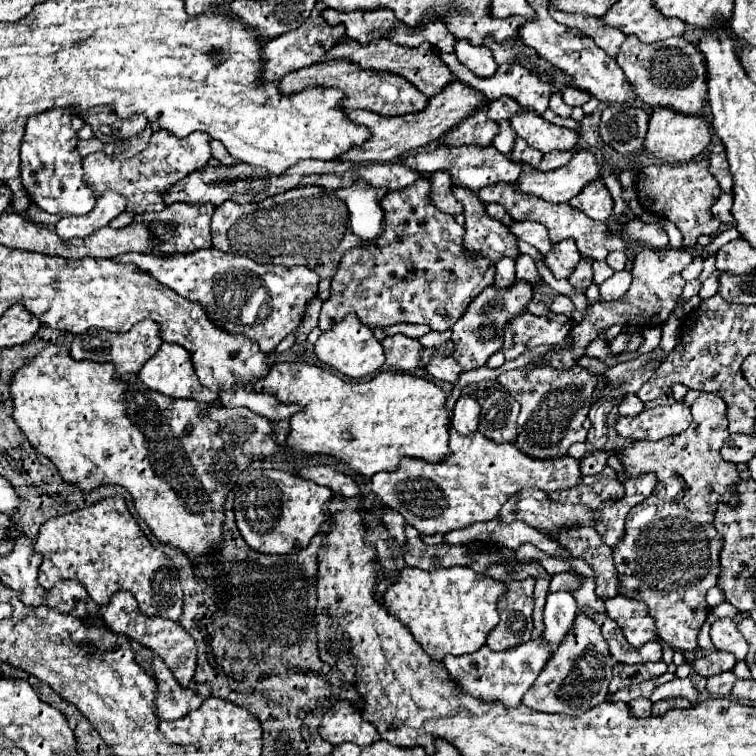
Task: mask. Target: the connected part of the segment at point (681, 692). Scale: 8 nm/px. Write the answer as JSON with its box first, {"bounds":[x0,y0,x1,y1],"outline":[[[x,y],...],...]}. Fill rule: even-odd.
{"bounds":[651,679,697,703],"outline":[[[675,679],[671,683],[665,683],[665,685],[659,685],[655,687],[655,691],[651,693],[651,701],[657,703],[661,699],[667,699],[667,697],[687,697],[691,703],[697,699],[697,691],[691,683],[691,679]]]}

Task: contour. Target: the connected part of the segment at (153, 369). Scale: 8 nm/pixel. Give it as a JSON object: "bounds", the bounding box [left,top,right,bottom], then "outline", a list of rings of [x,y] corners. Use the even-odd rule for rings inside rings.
{"bounds":[139,343,217,403],"outline":[[[165,343],[155,357],[143,365],[139,379],[149,389],[173,399],[195,399],[199,403],[211,403],[217,399],[213,391],[197,381],[191,355],[175,343]]]}

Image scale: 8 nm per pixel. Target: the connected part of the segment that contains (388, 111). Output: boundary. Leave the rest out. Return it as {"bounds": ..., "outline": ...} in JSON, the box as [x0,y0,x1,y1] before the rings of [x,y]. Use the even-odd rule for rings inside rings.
{"bounds":[279,59,429,117],"outline":[[[325,59],[311,67],[289,73],[279,81],[281,93],[299,93],[301,89],[307,89],[311,85],[337,87],[337,89],[345,91],[345,95],[347,95],[343,99],[345,109],[367,109],[367,111],[387,115],[387,117],[419,113],[427,107],[427,101],[429,101],[429,97],[423,95],[419,89],[415,89],[415,85],[411,85],[405,77],[395,75],[395,73],[379,73],[379,71],[375,73],[369,69],[359,69],[359,65],[355,65],[353,61],[347,61],[347,59]]]}

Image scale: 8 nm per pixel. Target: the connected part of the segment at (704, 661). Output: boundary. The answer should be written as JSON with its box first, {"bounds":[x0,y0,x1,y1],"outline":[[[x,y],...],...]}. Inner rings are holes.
{"bounds":[691,651,737,677],"outline":[[[711,651],[709,655],[695,659],[691,663],[691,667],[701,677],[711,677],[711,675],[717,675],[717,673],[723,673],[723,671],[731,671],[735,667],[735,663],[737,663],[737,659],[731,653]]]}

